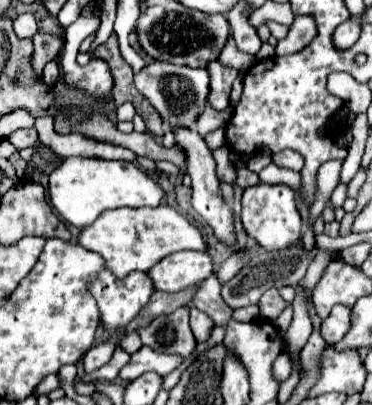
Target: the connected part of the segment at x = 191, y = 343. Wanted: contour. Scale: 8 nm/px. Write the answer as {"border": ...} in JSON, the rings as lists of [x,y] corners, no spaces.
{"border":[[[186,310],[160,316],[150,326],[140,328],[138,332],[142,344],[150,346],[156,352],[178,354],[182,358],[188,358],[196,348],[196,338],[192,336]]]}

